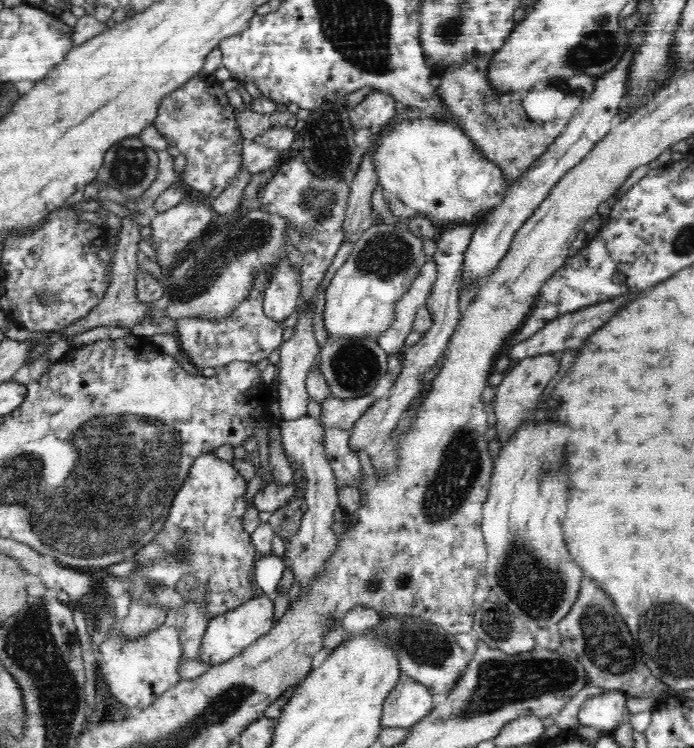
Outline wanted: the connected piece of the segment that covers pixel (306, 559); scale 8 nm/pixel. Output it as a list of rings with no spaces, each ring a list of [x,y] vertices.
[[[308,414],[298,418],[298,420],[282,420],[280,422],[280,436],[282,436],[282,448],[286,450],[290,460],[296,460],[306,474],[306,484],[308,484],[308,492],[306,492],[306,502],[308,502],[308,512],[302,520],[300,532],[296,532],[296,536],[292,538],[292,542],[286,546],[286,556],[294,572],[294,578],[302,584],[302,592],[306,592],[306,588],[310,586],[314,574],[318,574],[322,570],[322,566],[326,564],[328,556],[332,554],[332,550],[336,550],[336,534],[330,530],[332,522],[334,522],[334,512],[340,506],[340,496],[338,496],[338,480],[336,480],[336,472],[330,466],[326,454],[324,454],[324,432],[318,424],[320,420],[312,420]]]

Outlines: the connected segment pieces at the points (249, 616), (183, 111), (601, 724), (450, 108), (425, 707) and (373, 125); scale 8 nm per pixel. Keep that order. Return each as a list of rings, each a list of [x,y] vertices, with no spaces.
[[[262,592],[260,596],[254,596],[246,604],[238,606],[236,610],[226,612],[226,614],[208,622],[208,630],[204,634],[204,642],[202,642],[202,650],[200,650],[200,660],[216,666],[230,658],[236,658],[252,642],[256,642],[260,636],[268,634],[268,630],[274,624],[276,624],[276,602]]]
[[[198,76],[176,88],[172,94],[162,98],[158,108],[158,118],[154,126],[164,134],[172,148],[178,148],[186,156],[186,166],[180,172],[182,184],[206,200],[216,200],[216,196],[226,188],[226,184],[240,172],[244,138],[236,126],[236,108],[226,100],[222,84],[214,78],[200,80]]]
[[[604,690],[602,694],[590,696],[590,698],[582,704],[578,718],[580,718],[582,726],[592,726],[592,728],[596,728],[598,732],[612,732],[612,730],[628,716],[626,702],[628,702],[628,694],[626,694],[626,692],[620,692],[620,690]]]
[[[494,54],[474,56],[462,64],[450,66],[446,72],[440,74],[440,86],[436,88],[436,92],[444,104],[444,114],[442,118],[434,116],[434,120],[462,130],[464,136],[470,138],[470,142],[480,146],[488,160],[502,168],[508,184],[512,184],[530,170],[530,166],[548,150],[548,146],[552,146],[552,142],[568,128],[570,120],[554,118],[554,122],[548,124],[540,120],[530,120],[524,110],[522,94],[504,94],[494,88],[488,76],[492,68],[492,58]]]
[[[400,674],[398,686],[388,694],[384,712],[382,712],[382,726],[390,728],[412,728],[424,716],[434,710],[434,692],[424,684],[416,682],[408,674]]]
[[[370,92],[356,108],[348,112],[348,124],[352,130],[378,132],[394,118],[398,102],[390,94]]]

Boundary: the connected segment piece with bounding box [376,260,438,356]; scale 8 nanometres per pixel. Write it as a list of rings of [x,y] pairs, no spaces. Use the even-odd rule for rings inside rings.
[[[434,260],[424,262],[422,272],[414,280],[414,286],[408,290],[406,298],[396,306],[396,320],[390,330],[386,330],[376,342],[388,356],[402,356],[404,340],[410,332],[414,332],[414,320],[418,308],[428,304],[428,298],[438,280],[438,264]]]

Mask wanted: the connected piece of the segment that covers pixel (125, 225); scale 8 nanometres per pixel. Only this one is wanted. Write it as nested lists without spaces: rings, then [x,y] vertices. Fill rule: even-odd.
[[[128,214],[126,218],[122,218],[120,240],[118,240],[118,244],[116,244],[118,248],[116,248],[116,252],[114,252],[114,256],[112,256],[112,276],[110,276],[110,278],[112,278],[112,284],[110,284],[110,288],[106,290],[106,296],[100,300],[100,304],[98,304],[94,310],[90,310],[88,316],[84,316],[82,320],[78,320],[78,322],[70,324],[68,328],[60,330],[60,332],[64,332],[64,336],[62,336],[64,340],[66,340],[66,338],[72,340],[76,334],[82,334],[82,332],[86,332],[86,330],[90,330],[90,328],[96,328],[96,326],[114,326],[114,328],[132,330],[134,326],[142,324],[142,320],[148,318],[146,312],[148,312],[150,304],[144,304],[144,302],[138,298],[138,292],[136,292],[136,288],[138,288],[138,278],[136,278],[136,274],[140,272],[136,252],[144,246],[144,244],[142,244],[144,238],[140,236],[140,230],[142,230],[142,226],[134,220],[134,214]]]

